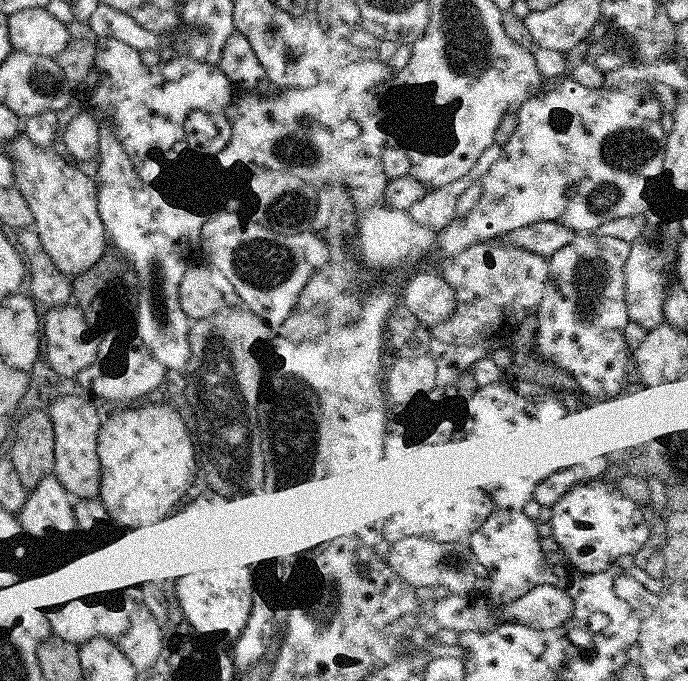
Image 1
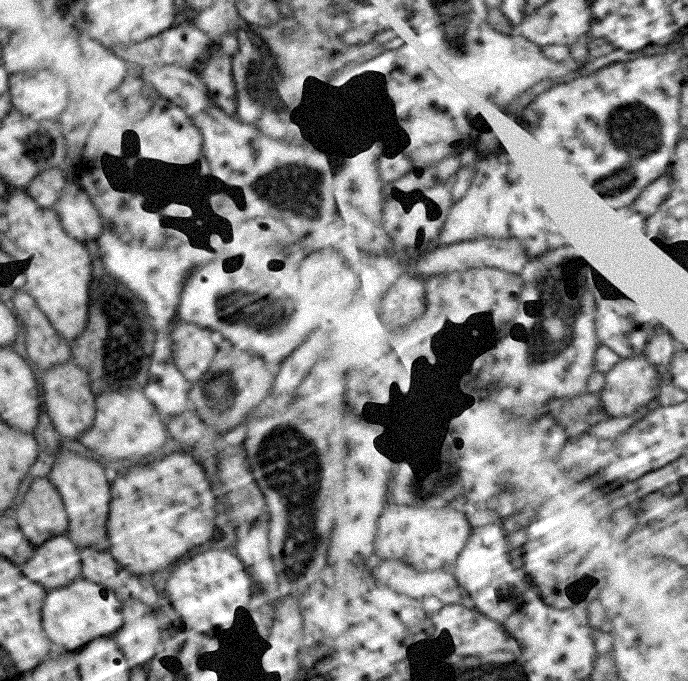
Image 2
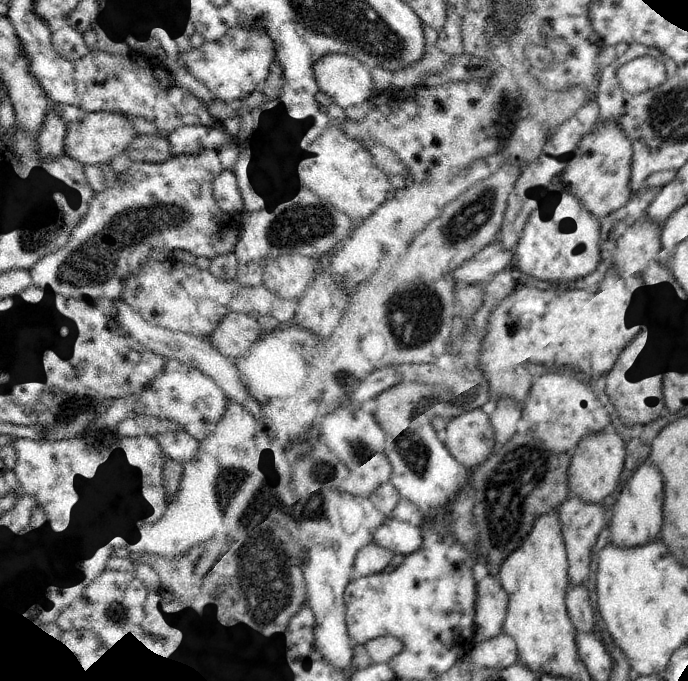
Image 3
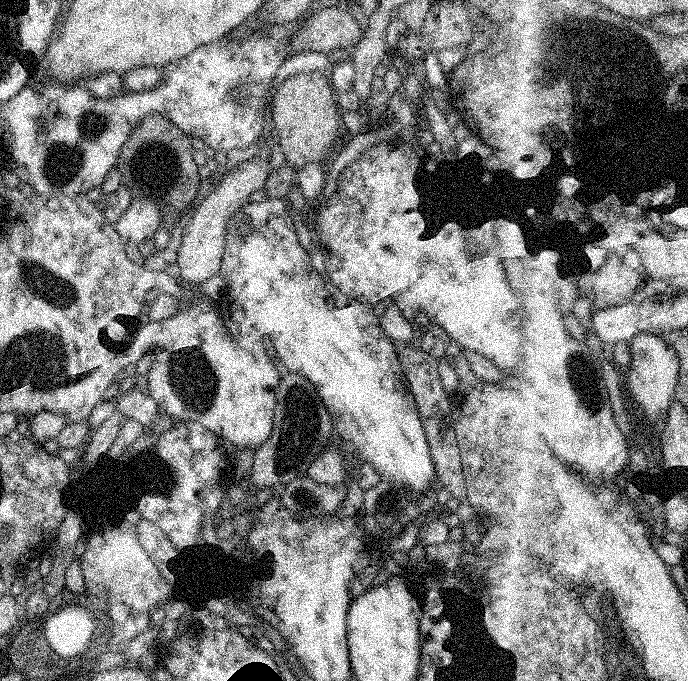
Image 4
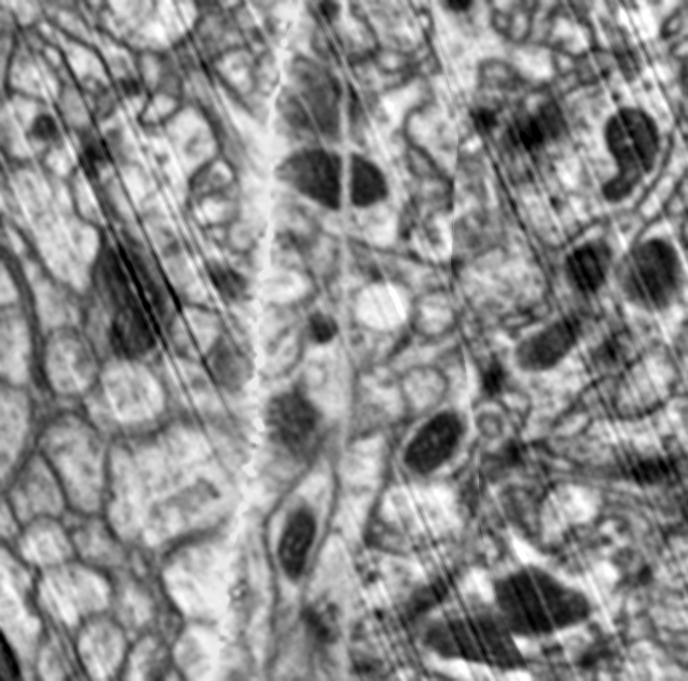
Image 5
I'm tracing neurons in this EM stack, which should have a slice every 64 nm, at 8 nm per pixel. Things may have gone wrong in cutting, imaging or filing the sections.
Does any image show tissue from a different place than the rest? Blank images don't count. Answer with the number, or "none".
4

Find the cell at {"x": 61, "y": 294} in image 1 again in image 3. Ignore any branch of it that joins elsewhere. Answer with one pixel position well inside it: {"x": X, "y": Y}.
{"x": 582, "y": 522}

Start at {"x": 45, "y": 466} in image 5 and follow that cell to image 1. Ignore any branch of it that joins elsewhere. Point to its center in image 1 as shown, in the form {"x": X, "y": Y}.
{"x": 34, "y": 452}

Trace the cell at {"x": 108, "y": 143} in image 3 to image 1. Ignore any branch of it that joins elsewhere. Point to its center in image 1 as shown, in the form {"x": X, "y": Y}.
{"x": 669, "y": 354}

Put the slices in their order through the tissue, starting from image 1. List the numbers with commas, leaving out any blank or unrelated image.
1, 2, 3, 5

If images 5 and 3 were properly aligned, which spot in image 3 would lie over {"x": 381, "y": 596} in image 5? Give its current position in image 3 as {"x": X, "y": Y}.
{"x": 430, "y": 122}

